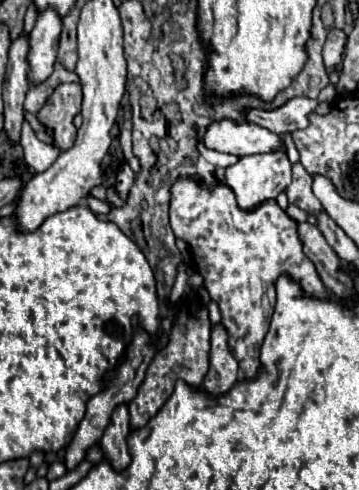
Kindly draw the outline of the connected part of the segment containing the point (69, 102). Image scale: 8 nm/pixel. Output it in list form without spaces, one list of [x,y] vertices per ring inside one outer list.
[[[59,84],[55,92],[47,98],[43,108],[37,112],[37,120],[47,130],[51,130],[55,146],[73,146],[73,116],[81,110],[81,98],[83,94],[79,84]]]

